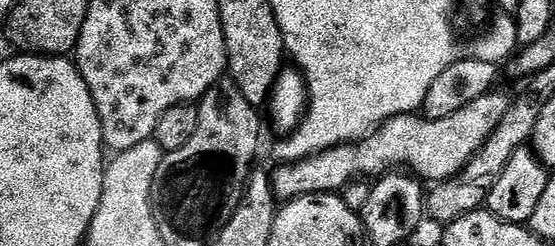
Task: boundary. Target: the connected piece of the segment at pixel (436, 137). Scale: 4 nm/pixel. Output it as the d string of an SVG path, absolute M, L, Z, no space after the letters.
M490 93L479 97L479 101L471 101L471 105L455 109L455 113L443 117L443 121L431 121L417 113L400 115L388 119L357 143L332 147L298 163L281 163L278 171L271 175L273 194L278 200L288 201L304 195L341 193L354 181L368 180L368 175L380 177L400 169L410 169L419 179L435 185L453 179L481 152L482 145L508 113L511 99L497 94Z

